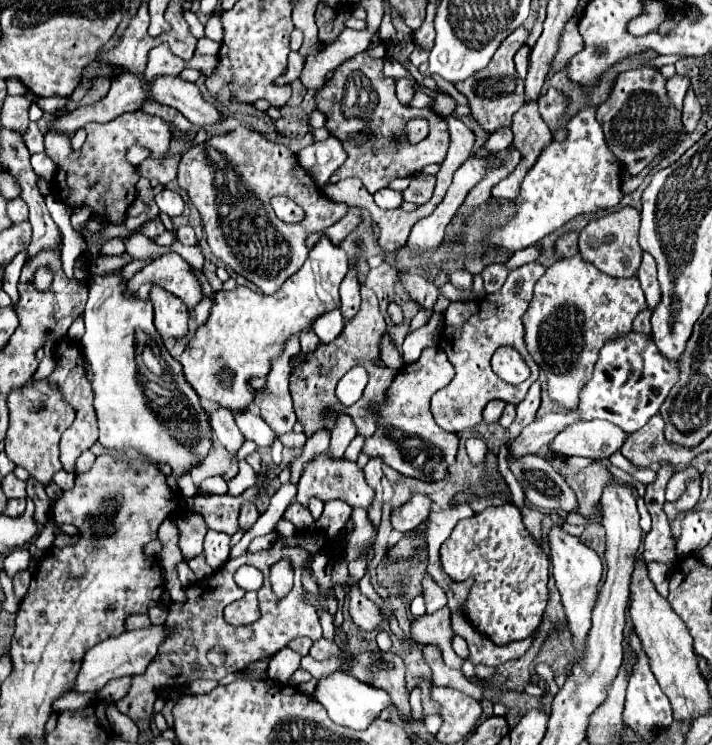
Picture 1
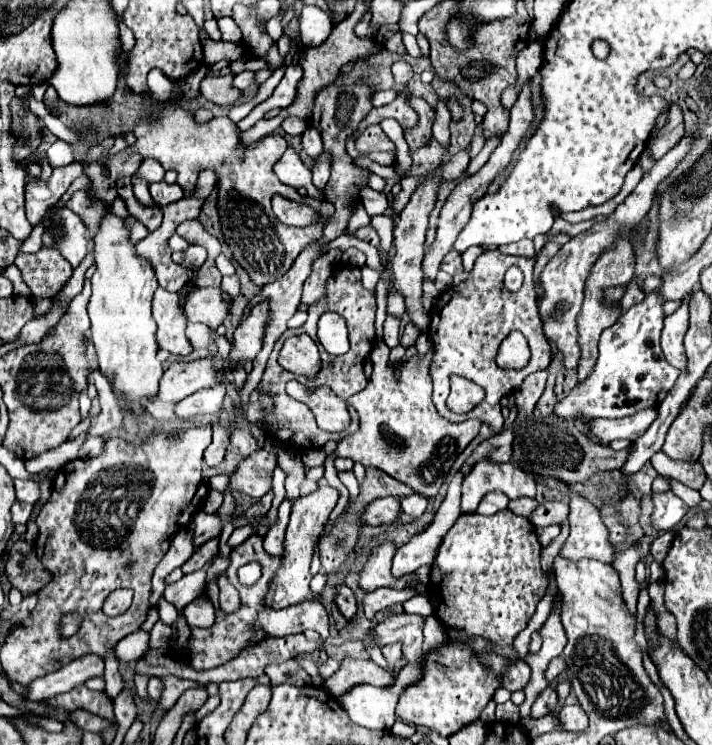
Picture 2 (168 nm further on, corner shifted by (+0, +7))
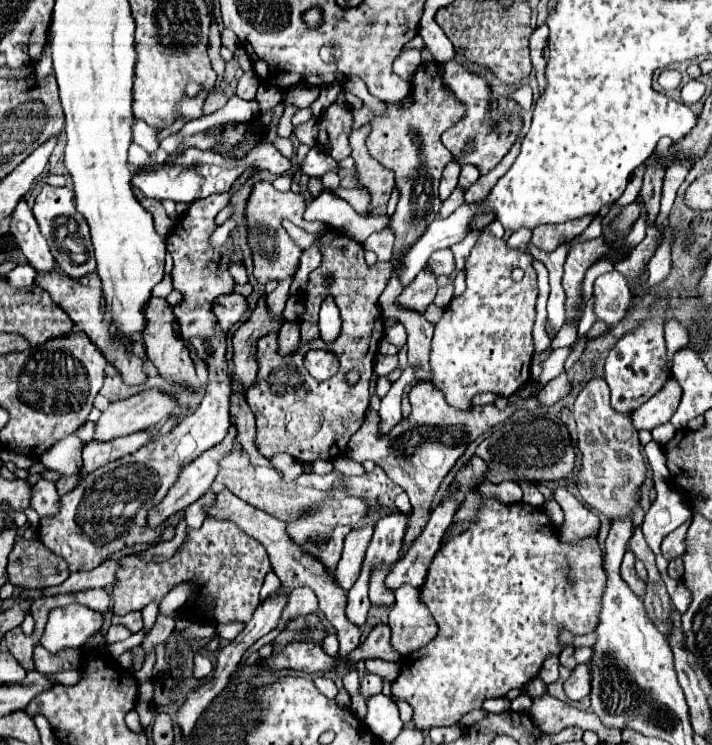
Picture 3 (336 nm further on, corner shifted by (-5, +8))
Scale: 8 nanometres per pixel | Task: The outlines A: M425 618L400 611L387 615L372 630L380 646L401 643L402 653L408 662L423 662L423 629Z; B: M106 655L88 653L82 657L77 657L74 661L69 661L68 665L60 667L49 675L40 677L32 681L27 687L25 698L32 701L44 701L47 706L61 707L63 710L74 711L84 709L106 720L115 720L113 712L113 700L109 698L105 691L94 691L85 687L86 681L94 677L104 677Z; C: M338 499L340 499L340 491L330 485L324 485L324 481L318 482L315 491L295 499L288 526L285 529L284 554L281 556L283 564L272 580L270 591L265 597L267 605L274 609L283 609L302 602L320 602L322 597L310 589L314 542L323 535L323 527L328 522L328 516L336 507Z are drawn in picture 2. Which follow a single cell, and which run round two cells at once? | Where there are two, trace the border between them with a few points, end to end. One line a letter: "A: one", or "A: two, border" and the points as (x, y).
A: one
B: two, border (84, 686), (75, 686), (67, 692), (62, 692), (44, 701)
C: one

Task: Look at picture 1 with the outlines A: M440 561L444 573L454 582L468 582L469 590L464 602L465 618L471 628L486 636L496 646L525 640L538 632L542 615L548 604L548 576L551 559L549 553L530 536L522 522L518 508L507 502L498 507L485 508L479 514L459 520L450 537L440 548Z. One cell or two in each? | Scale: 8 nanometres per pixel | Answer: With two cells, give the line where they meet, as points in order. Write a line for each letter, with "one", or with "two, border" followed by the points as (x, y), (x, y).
A: one

